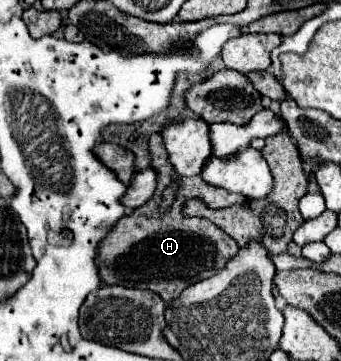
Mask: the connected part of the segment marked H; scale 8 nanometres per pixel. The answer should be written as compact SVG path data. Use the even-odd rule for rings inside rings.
M160 135L150 137L150 151L152 151L152 169L156 169L158 173L154 197L146 205L134 209L134 213L122 217L118 225L114 225L106 241L102 241L100 245L98 267L100 267L100 277L102 281L106 281L106 285L126 285L126 287L150 289L158 293L166 303L170 303L188 285L194 285L202 279L216 275L240 251L238 243L214 223L202 217L184 217L182 205L188 199L198 197L206 201L210 207L230 207L230 205L246 203L246 197L242 197L240 193L226 193L222 189L214 189L206 185L200 179L200 175L182 177L174 185L174 179L172 179L174 169L172 169L168 151L164 149L164 141ZM170 185L176 187L176 199L168 211L160 211L162 193Z

